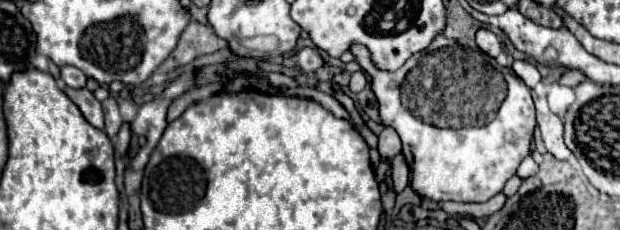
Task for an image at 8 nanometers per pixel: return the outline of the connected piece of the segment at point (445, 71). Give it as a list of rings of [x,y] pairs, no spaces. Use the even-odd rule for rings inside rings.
[[[436,36],[434,38],[434,42],[424,50],[424,52],[418,52],[418,54],[414,54],[400,70],[396,70],[396,72],[388,72],[388,70],[378,70],[376,66],[374,66],[374,62],[370,60],[370,50],[366,48],[366,46],[362,46],[362,44],[354,44],[352,46],[352,54],[356,56],[356,62],[364,68],[364,72],[372,78],[372,90],[374,90],[374,94],[376,94],[376,100],[378,100],[378,108],[380,108],[380,118],[382,118],[382,124],[384,126],[392,126],[396,132],[398,132],[398,136],[402,138],[402,154],[404,154],[404,158],[406,158],[406,162],[408,162],[408,168],[410,168],[410,184],[412,184],[412,188],[420,194],[420,196],[426,196],[426,198],[430,198],[430,200],[436,200],[436,202],[446,202],[446,200],[454,200],[454,202],[486,202],[486,200],[490,200],[492,196],[496,196],[498,192],[502,192],[502,188],[504,188],[504,184],[506,184],[506,180],[510,178],[510,176],[514,176],[516,174],[516,170],[518,170],[518,166],[520,166],[520,162],[530,154],[530,142],[532,142],[532,132],[534,132],[534,128],[536,128],[536,112],[534,112],[534,104],[532,104],[532,96],[530,96],[530,88],[514,74],[514,70],[512,68],[506,68],[506,66],[500,66],[498,68],[498,62],[494,60],[494,58],[490,58],[490,56],[486,56],[486,54],[482,54],[480,50],[466,50],[464,46],[460,46],[456,40],[448,40],[448,38],[444,38],[444,36]],[[408,74],[414,74],[412,78],[414,78],[414,82],[410,82],[410,84],[406,84],[406,80],[408,80]],[[404,84],[406,84],[406,88],[408,88],[408,102],[406,102],[406,98],[404,98]]]

